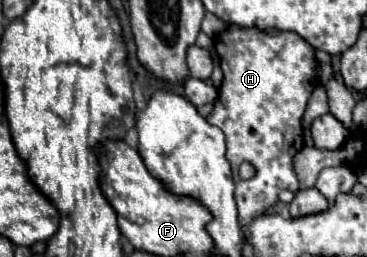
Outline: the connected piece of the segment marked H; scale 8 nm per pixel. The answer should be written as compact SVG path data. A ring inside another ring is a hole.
M230 28L214 38L216 52L220 56L220 66L224 72L224 82L220 86L220 96L214 104L208 122L218 126L226 136L226 158L232 166L234 184L236 184L236 204L240 226L246 228L254 218L266 214L272 206L278 204L278 192L288 188L298 192L298 180L292 170L294 154L304 146L302 142L302 114L310 92L316 88L316 58L308 42L304 42L294 32L280 32L278 36L268 36L256 28ZM240 162L250 162L256 168L254 178L242 180L238 176Z

